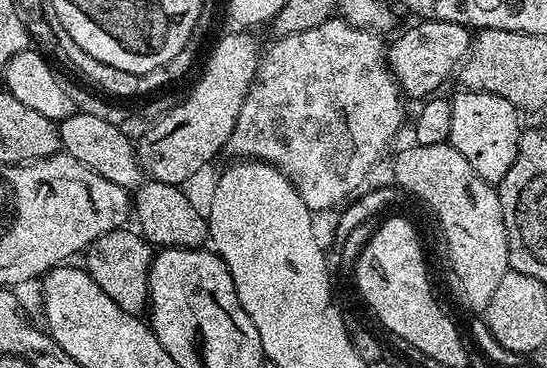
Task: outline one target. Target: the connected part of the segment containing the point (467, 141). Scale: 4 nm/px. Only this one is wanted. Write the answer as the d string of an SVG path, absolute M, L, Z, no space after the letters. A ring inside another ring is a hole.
M462 89L461 94L452 95L451 101L451 136L448 145L454 146L475 168L475 172L484 182L500 184L503 176L515 164L517 145L523 133L523 125L519 119L519 111L503 96L491 96L487 92L475 92Z

